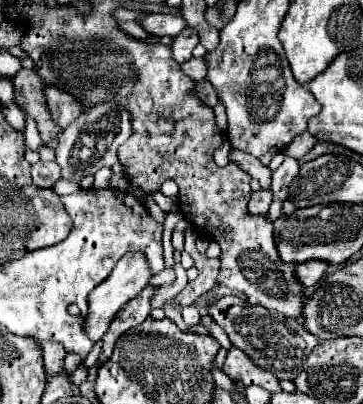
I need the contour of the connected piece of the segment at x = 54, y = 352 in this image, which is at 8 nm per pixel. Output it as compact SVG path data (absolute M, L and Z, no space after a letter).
M46 342L46 344L42 344L42 352L44 352L46 376L56 376L56 374L64 372L66 350L62 350L62 346L58 346L58 342Z

